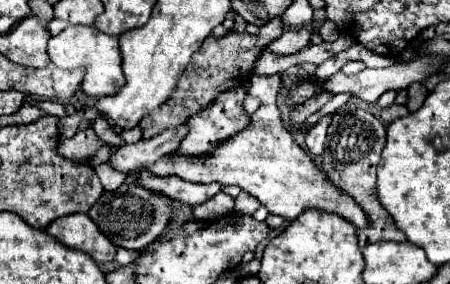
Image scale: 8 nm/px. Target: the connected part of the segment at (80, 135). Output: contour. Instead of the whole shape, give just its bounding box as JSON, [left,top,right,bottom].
[59,127,107,163]

